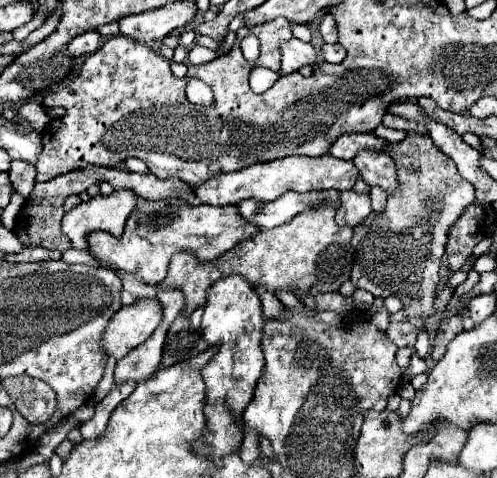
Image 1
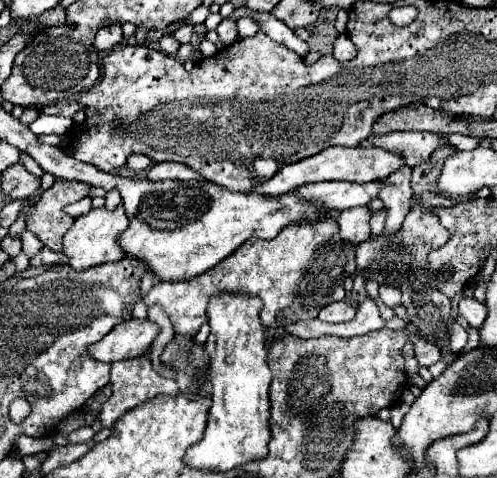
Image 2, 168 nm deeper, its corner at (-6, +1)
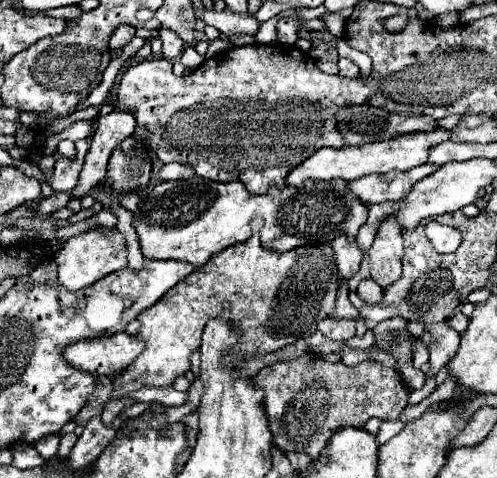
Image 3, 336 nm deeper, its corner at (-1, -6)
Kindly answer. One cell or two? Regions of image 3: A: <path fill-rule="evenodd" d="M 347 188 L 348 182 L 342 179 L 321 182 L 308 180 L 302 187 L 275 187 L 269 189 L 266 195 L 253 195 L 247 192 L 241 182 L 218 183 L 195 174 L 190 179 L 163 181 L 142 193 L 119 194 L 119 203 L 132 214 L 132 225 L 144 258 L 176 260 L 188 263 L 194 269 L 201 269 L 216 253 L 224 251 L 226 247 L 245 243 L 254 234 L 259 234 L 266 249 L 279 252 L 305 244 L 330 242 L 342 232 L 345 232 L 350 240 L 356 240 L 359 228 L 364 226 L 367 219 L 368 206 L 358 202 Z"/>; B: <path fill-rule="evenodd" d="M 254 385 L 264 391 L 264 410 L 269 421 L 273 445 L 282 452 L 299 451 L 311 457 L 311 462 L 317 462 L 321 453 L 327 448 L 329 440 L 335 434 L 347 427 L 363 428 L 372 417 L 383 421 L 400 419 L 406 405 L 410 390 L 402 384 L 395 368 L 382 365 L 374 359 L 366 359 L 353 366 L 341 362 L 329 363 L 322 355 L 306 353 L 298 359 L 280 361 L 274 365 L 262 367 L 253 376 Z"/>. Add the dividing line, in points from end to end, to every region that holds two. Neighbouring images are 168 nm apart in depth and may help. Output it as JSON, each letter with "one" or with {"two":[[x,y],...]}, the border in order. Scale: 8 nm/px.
{"A":"one","B":"one"}

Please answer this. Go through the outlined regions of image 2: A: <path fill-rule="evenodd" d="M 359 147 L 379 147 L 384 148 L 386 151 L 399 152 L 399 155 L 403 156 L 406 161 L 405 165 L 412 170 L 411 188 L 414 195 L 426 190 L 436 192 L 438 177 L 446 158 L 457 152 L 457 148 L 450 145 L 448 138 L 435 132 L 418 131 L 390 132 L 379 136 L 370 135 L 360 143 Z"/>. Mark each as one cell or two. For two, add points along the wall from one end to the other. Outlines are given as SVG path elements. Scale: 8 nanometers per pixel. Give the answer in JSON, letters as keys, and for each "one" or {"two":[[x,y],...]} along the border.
{"A":{"two":[[449,145],[444,144],[427,160],[418,163],[411,169]]}}

